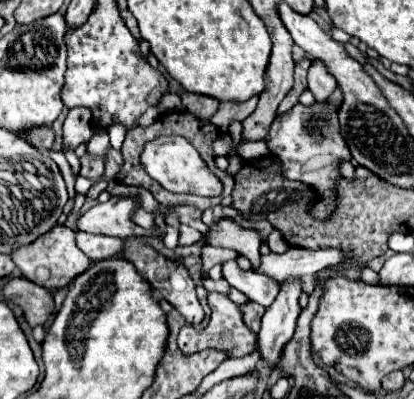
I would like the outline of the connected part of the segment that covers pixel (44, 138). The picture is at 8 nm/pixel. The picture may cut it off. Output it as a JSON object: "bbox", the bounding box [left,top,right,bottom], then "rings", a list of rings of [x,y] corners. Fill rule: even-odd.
{"bbox":[18,126,54,152],"rings":[[[38,126],[38,130],[30,130],[30,134],[18,134],[20,138],[26,138],[34,148],[42,152],[50,152],[54,146],[54,130],[50,126]]]}

